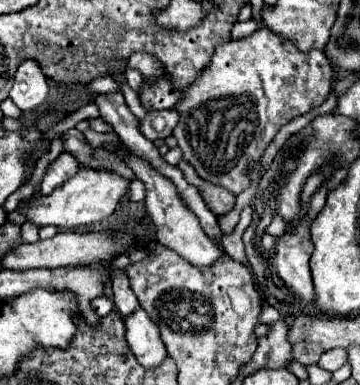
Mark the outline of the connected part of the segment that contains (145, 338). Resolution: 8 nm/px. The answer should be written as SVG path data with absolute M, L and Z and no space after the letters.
M138 308L134 314L124 318L126 324L126 338L136 356L136 360L144 368L158 368L166 356L166 344L160 340L158 326L148 318L148 314Z

